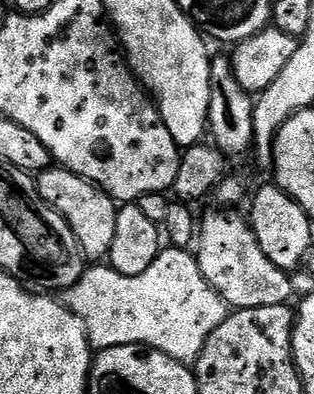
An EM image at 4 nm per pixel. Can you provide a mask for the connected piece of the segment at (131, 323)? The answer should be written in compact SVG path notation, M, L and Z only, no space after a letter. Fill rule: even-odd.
M186 248L159 250L156 260L152 260L152 268L148 268L148 272L140 272L140 276L124 276L109 264L91 265L80 276L80 280L72 284L72 288L65 290L64 304L72 313L80 316L86 325L91 347L95 351L101 352L117 346L148 346L183 364L197 362L204 344L208 344L208 336L212 336L212 332L224 324L228 313L228 305L221 298L220 292L204 278L197 257Z

